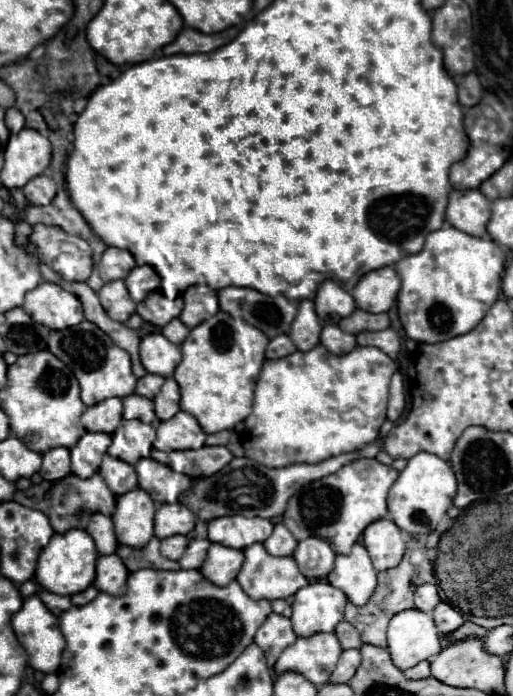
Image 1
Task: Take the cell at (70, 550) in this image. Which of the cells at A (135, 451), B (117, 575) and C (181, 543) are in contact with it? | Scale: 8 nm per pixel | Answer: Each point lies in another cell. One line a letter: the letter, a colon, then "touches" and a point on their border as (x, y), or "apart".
A: apart
B: touches (95, 569)
C: apart

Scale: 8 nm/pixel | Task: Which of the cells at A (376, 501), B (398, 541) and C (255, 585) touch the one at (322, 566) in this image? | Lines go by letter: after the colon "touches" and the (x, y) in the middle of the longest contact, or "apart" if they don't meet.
A: touches (321, 538)
B: apart
C: touches (300, 570)

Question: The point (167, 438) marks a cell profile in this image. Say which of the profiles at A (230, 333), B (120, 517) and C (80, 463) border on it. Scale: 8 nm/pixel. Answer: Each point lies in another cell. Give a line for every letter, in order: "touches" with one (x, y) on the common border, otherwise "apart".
A: touches (196, 419)
B: apart
C: apart

